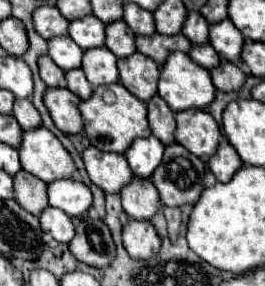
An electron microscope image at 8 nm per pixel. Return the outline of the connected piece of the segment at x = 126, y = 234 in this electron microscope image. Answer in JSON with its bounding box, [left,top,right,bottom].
[121,220,159,260]

